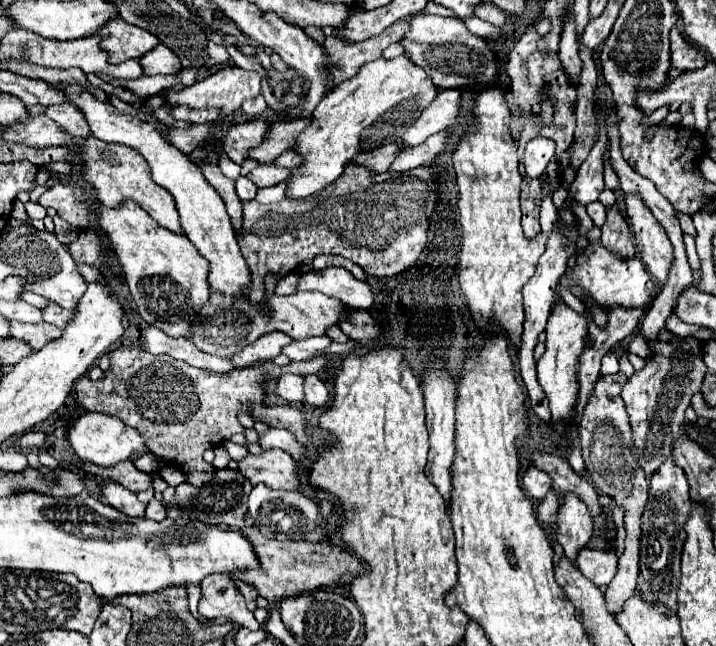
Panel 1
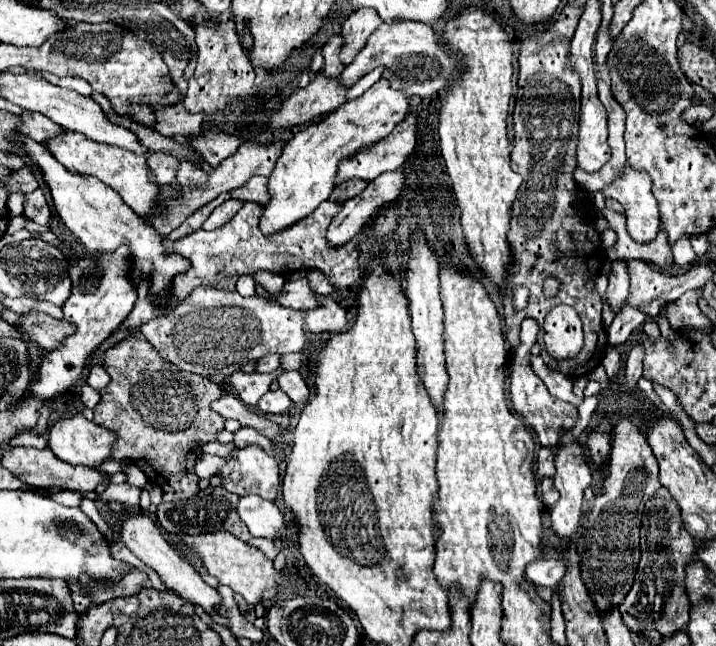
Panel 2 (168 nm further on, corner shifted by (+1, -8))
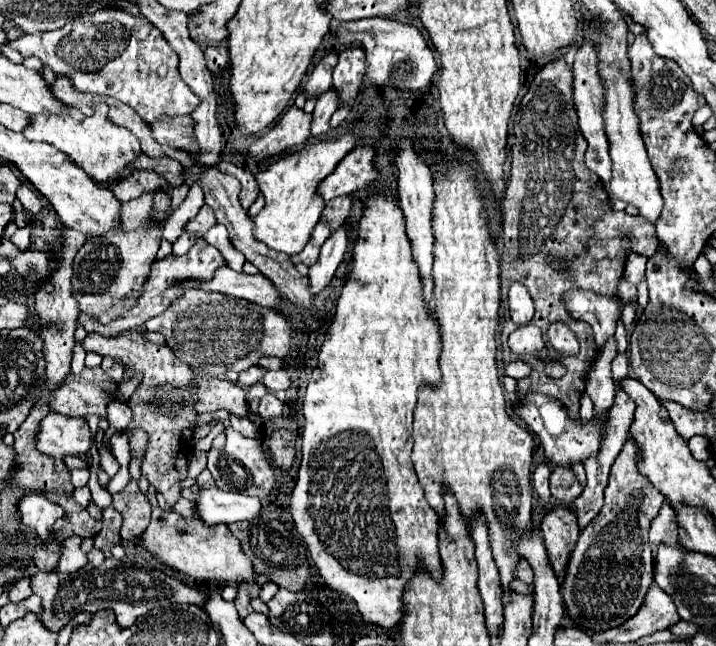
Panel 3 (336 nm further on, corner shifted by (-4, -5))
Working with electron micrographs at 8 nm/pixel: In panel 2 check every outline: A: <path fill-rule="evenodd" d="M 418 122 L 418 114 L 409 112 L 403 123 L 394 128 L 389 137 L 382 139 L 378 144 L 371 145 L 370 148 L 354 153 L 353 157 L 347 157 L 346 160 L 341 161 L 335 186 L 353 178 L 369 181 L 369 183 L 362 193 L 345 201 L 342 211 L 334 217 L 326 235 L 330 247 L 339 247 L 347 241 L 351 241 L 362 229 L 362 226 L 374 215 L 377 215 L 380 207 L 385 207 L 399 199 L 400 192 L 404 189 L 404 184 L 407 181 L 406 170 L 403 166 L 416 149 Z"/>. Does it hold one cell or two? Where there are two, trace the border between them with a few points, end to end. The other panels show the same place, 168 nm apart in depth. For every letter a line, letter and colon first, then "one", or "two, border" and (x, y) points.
A: two, border (402, 166), (382, 172), (369, 181)

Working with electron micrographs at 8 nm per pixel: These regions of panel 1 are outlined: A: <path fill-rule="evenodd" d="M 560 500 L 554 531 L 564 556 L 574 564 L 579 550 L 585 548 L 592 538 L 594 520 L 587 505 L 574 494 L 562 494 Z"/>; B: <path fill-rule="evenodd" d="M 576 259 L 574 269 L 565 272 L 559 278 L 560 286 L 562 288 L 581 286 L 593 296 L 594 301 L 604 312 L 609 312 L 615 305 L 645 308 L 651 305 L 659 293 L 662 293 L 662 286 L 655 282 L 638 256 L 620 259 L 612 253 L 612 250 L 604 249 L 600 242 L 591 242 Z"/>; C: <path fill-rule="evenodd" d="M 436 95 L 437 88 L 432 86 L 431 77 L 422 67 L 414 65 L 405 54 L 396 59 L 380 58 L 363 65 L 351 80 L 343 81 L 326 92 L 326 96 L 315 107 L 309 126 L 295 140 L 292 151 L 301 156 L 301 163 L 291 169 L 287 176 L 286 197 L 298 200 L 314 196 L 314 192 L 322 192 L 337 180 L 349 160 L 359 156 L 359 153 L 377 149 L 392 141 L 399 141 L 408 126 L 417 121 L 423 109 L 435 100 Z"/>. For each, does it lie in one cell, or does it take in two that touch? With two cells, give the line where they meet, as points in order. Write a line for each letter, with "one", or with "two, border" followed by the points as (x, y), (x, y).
A: one
B: one
C: one

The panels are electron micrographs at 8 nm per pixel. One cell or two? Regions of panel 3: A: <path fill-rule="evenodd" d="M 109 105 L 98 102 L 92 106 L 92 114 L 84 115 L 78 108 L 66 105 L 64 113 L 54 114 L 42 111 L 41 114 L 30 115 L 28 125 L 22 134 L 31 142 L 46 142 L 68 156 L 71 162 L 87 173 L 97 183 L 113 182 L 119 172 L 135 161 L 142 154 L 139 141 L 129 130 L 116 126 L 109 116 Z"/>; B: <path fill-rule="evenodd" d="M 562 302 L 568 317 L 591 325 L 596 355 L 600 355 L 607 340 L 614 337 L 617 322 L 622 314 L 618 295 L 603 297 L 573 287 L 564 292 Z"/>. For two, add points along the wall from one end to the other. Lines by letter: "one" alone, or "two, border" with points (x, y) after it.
A: one
B: one

